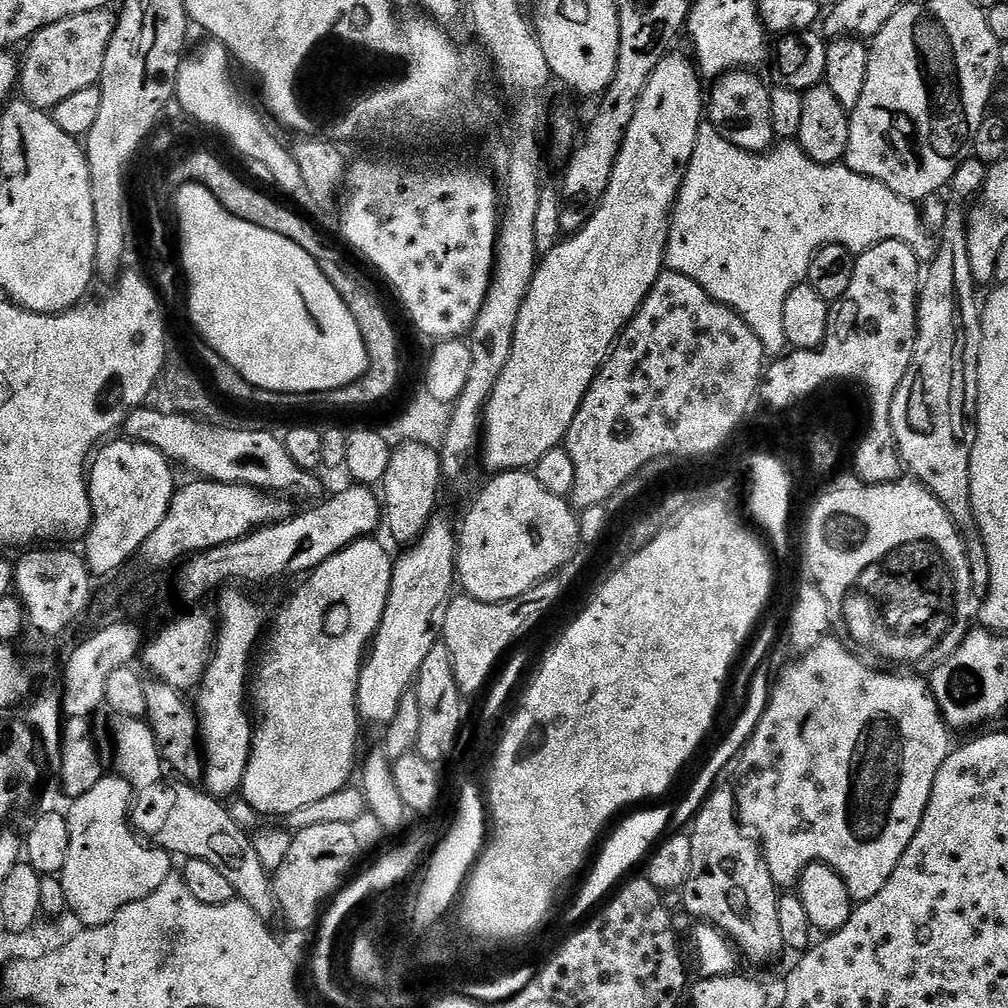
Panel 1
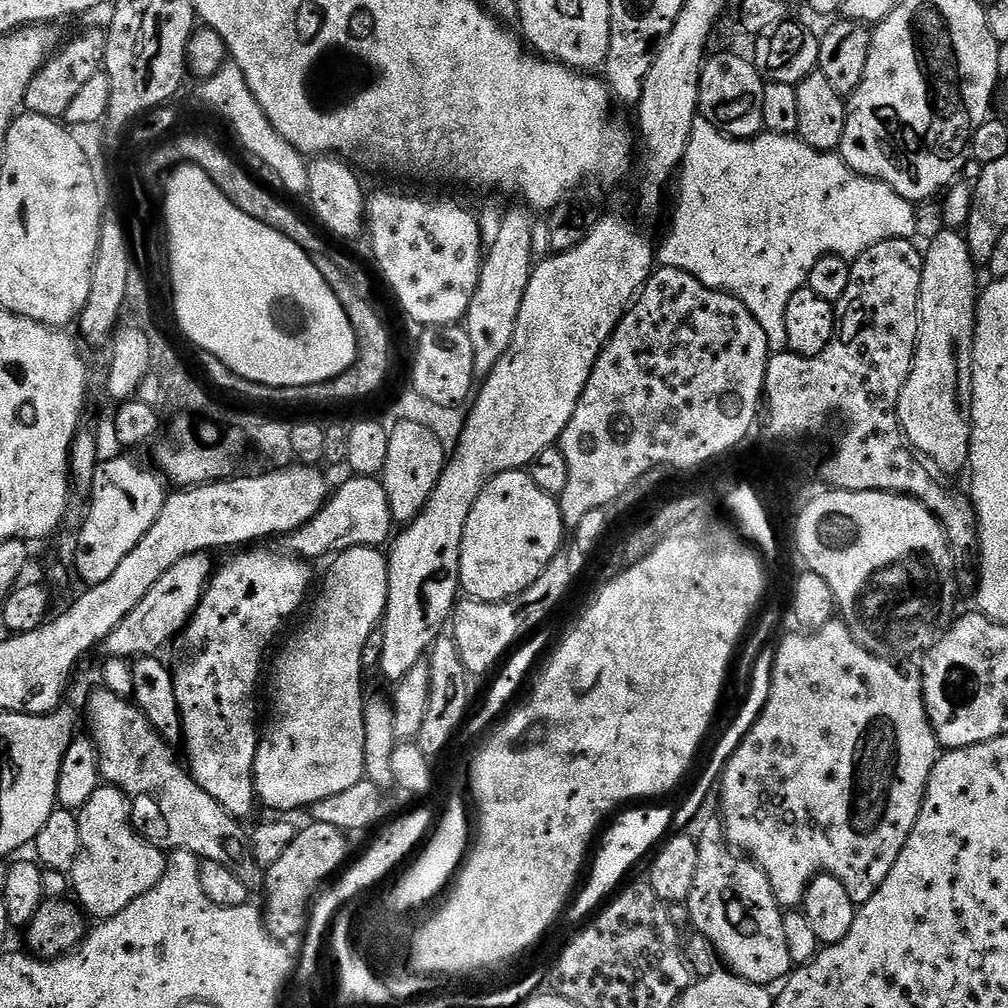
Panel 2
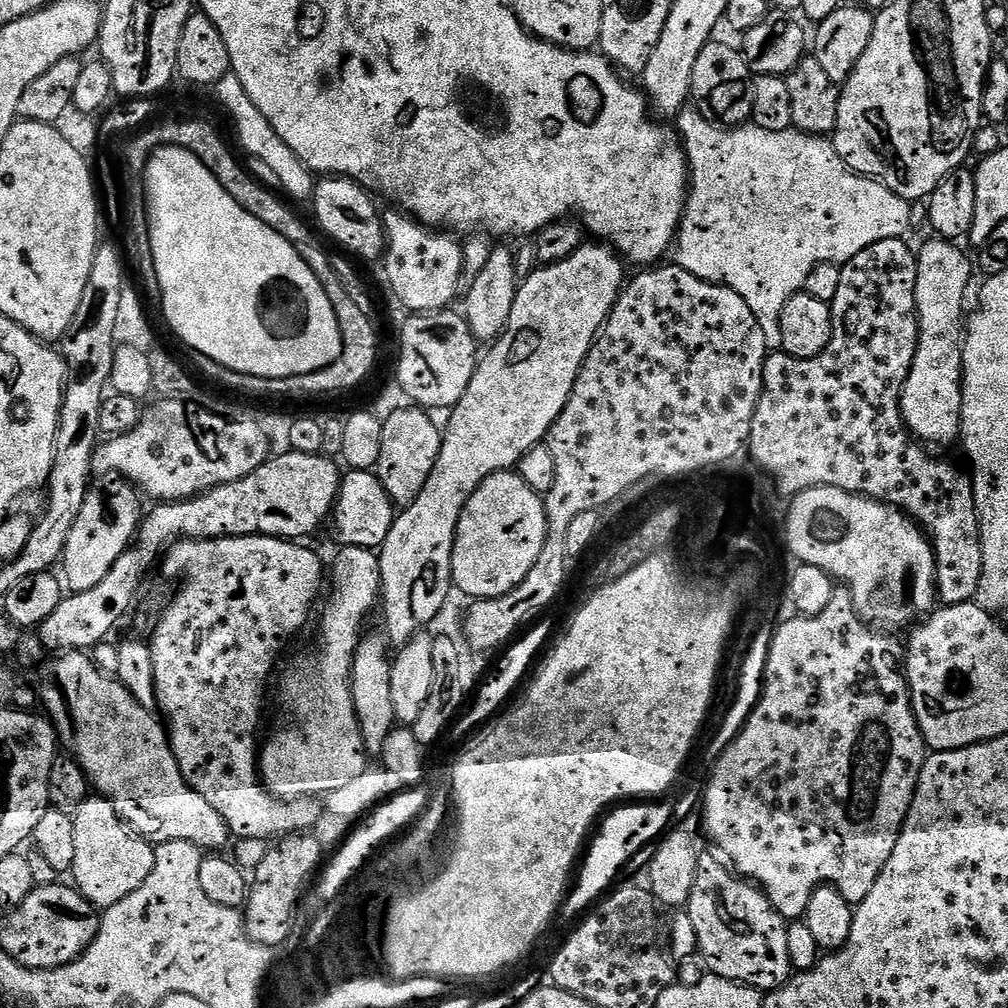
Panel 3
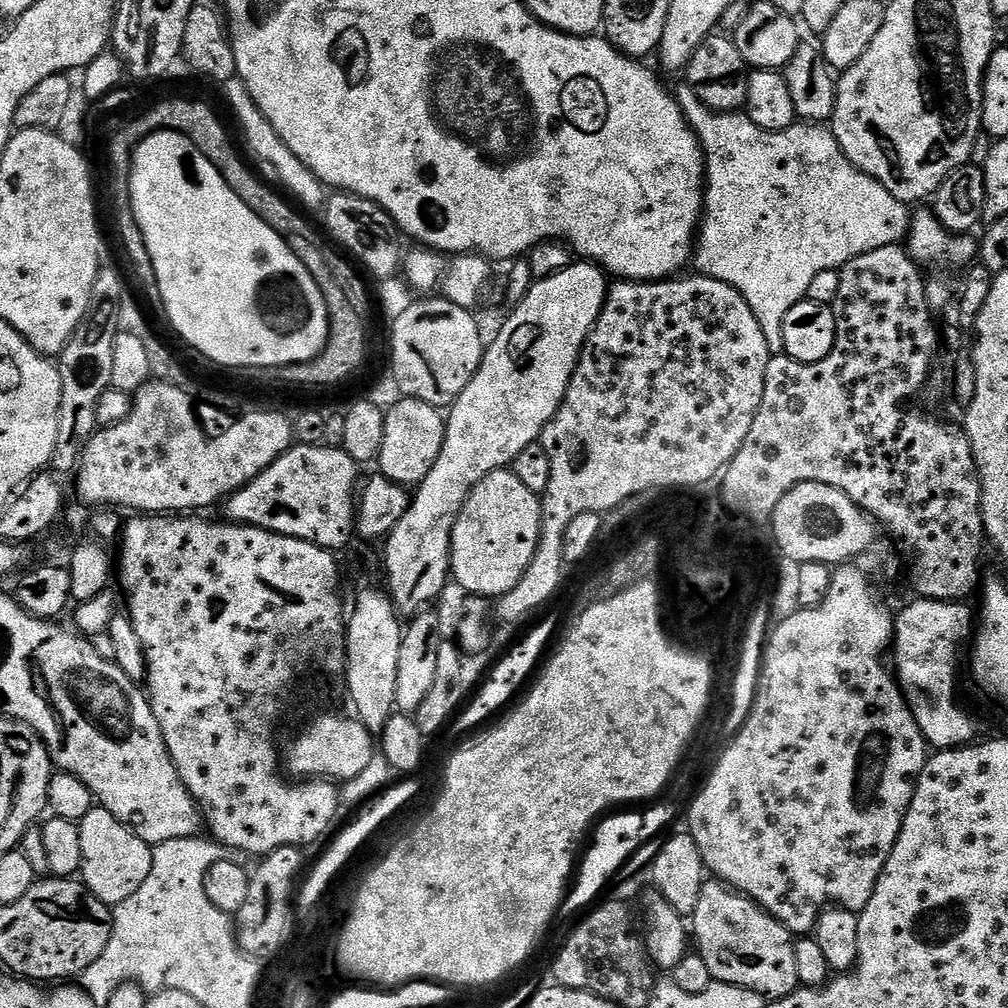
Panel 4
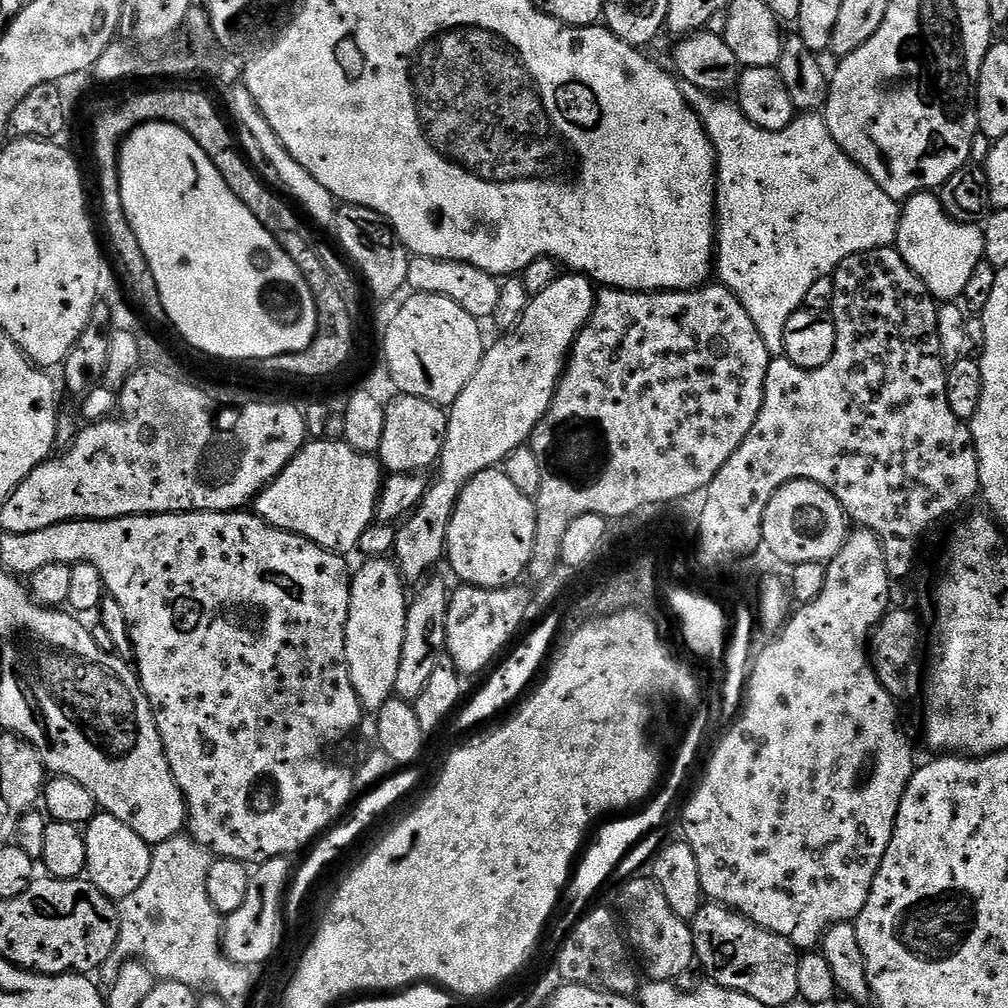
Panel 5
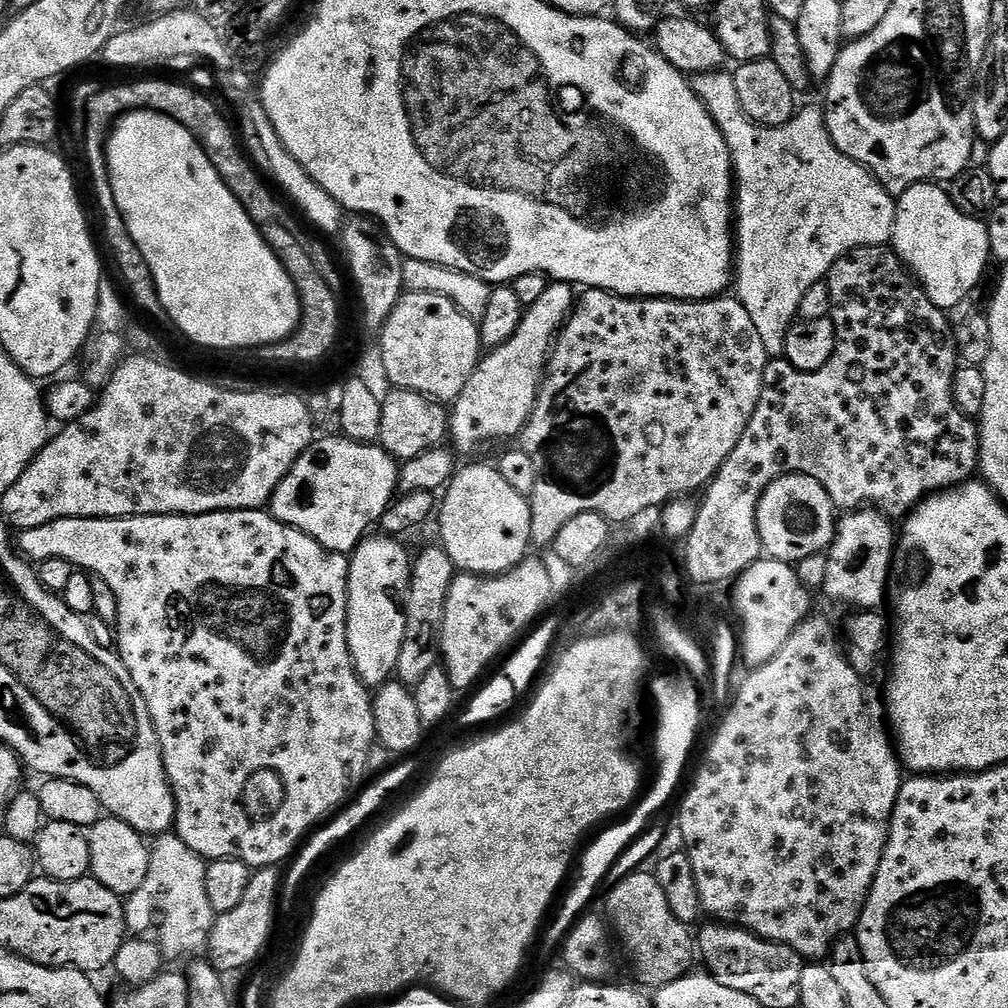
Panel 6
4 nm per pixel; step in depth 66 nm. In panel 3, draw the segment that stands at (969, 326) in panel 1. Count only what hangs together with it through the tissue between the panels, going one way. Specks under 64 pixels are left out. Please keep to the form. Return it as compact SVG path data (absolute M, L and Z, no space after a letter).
M933 239L918 248L916 312L920 315L920 346L900 397L900 412L909 431L927 443L950 442L959 437L964 405L964 307L972 292L972 264L974 268L973 257L971 260L959 243Z

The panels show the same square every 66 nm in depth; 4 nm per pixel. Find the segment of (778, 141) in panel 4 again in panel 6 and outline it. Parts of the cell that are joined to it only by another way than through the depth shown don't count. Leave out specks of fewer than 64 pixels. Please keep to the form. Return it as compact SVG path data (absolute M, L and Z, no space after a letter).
M717 70L715 72L698 72L691 77L690 83L694 94L706 106L706 110L712 118L718 130L724 135L724 142L728 147L728 153L732 156L732 175L734 177L734 295L737 300L746 306L746 314L754 322L754 330L758 330L758 338L766 346L769 357L780 358L784 355L784 339L788 333L790 325L797 319L796 311L798 302L802 302L802 294L810 290L810 286L821 283L827 277L835 264L848 252L856 248L874 248L884 246L892 239L894 230L894 218L896 217L896 200L884 189L876 180L875 176L862 167L854 158L842 154L838 146L830 138L828 128L824 125L824 109L801 107L790 122L786 122L781 128L766 128L762 124L755 124L749 116L744 114L742 106L738 102L738 94L734 90L732 72L728 70Z

